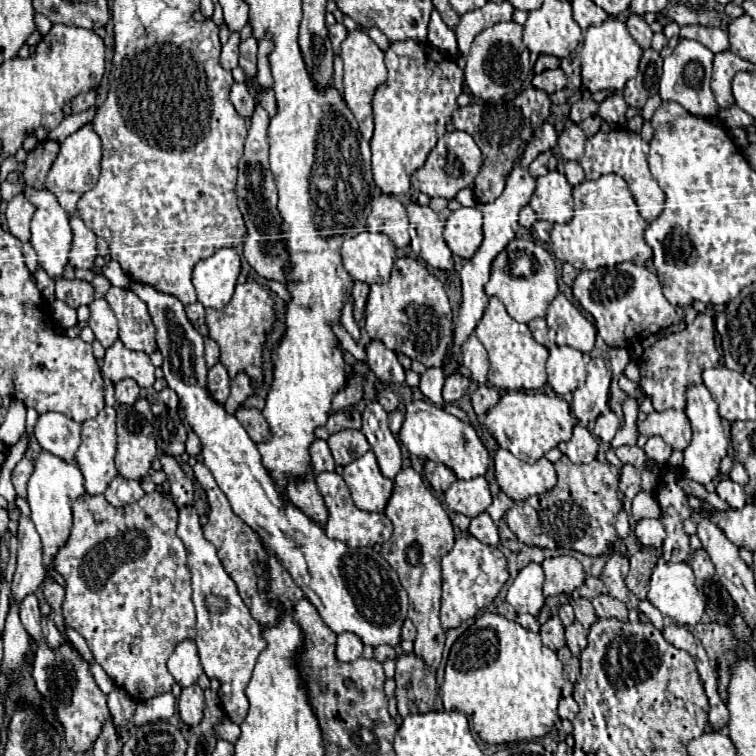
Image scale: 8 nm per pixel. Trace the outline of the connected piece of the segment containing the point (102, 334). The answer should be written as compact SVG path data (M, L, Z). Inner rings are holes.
M96 275L94 281L92 281L92 285L94 285L94 291L96 291L94 293L96 299L90 305L92 315L90 315L88 325L94 331L96 339L102 343L102 347L108 349L118 339L118 321L116 321L116 315L112 313L110 305L104 301L104 293L110 289L110 283L102 275Z

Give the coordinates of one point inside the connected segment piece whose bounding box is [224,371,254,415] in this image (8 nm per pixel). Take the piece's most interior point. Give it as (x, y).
(241, 387)

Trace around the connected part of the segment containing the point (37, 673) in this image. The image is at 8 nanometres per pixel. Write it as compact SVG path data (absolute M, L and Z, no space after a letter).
M34 593L26 595L20 601L20 621L22 621L24 629L28 631L28 635L34 637L34 641L38 643L38 653L34 659L34 681L36 681L38 691L52 701L52 705L58 713L58 719L64 725L68 747L74 753L88 751L94 745L106 717L110 715L108 705L106 705L106 695L98 689L88 663L82 659L82 655L74 647L70 647L66 643L62 643L62 647L58 651L52 651L46 647L44 637L40 633L38 599Z

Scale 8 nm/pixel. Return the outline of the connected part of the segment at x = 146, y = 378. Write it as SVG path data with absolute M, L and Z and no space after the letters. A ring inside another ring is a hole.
M120 339L106 351L102 375L112 383L132 377L140 387L148 389L154 385L154 365L150 357L142 351L128 351Z

